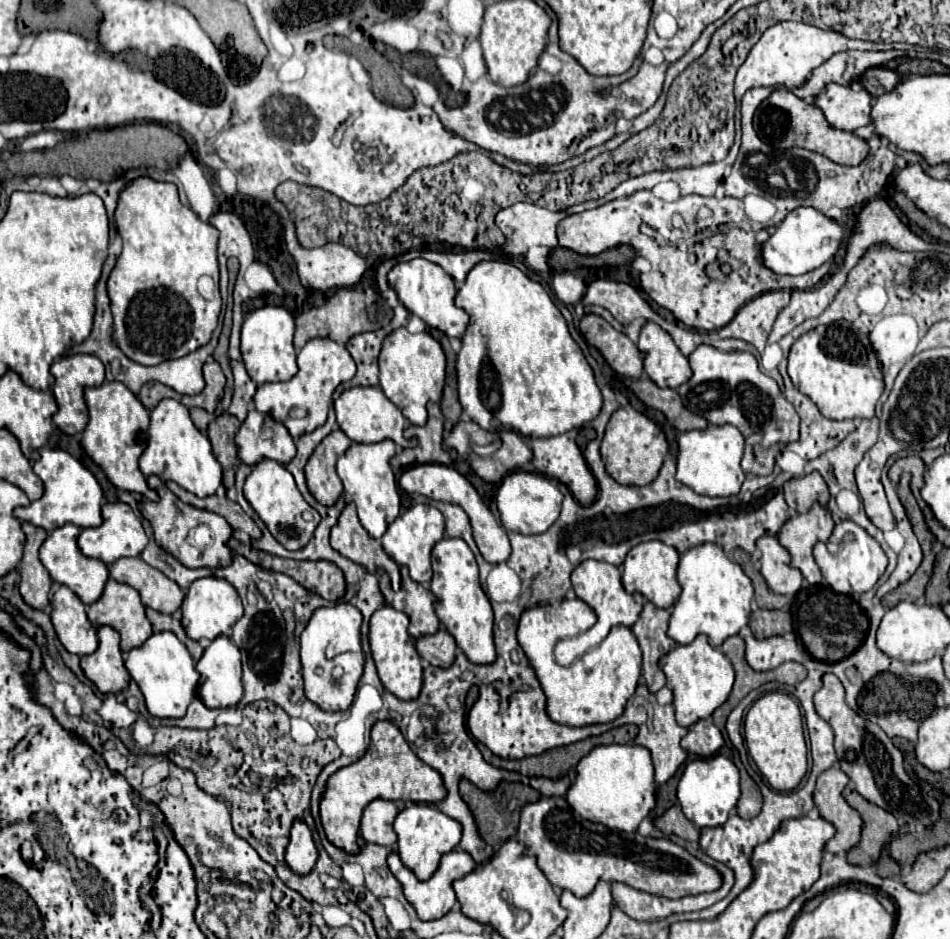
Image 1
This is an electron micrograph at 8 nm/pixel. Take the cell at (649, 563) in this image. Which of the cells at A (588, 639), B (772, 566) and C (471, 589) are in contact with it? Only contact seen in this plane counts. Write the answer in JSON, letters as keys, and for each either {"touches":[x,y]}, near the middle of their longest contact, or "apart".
{"A":{"touches":[626,590]},"B":"apart","C":"apart"}

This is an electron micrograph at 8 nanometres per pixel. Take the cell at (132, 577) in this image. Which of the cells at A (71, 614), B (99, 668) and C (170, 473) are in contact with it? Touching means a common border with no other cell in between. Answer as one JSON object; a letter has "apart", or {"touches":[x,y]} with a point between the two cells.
{"A":"apart","B":"apart","C":"apart"}

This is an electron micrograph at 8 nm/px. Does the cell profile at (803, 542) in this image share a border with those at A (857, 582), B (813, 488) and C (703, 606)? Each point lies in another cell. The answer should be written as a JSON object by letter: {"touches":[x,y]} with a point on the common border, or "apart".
{"A":{"touches":[815,545]},"B":{"touches":[811,507]},"C":"apart"}

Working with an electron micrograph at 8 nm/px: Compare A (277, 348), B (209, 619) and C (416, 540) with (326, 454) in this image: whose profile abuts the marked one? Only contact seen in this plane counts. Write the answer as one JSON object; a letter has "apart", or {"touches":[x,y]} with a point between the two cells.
{"A":"apart","B":"apart","C":"apart"}

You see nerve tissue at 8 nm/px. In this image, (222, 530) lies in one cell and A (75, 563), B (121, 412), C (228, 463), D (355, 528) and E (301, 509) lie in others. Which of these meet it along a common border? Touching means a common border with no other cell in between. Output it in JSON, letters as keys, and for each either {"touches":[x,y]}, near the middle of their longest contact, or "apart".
{"A":"apart","B":{"touches":[153,490]},"C":"apart","D":"apart","E":"apart"}

